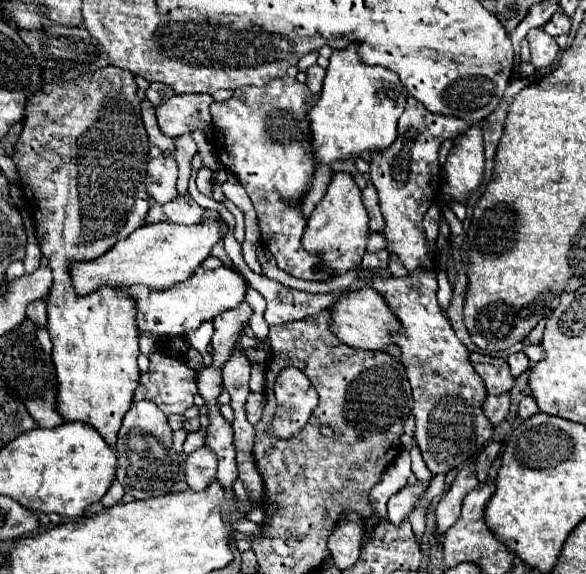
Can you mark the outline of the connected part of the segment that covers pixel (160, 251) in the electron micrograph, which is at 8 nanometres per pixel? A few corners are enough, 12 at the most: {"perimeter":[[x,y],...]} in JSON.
{"perimeter":[[225,221],[155,223],[71,265],[75,291],[189,279]]}

